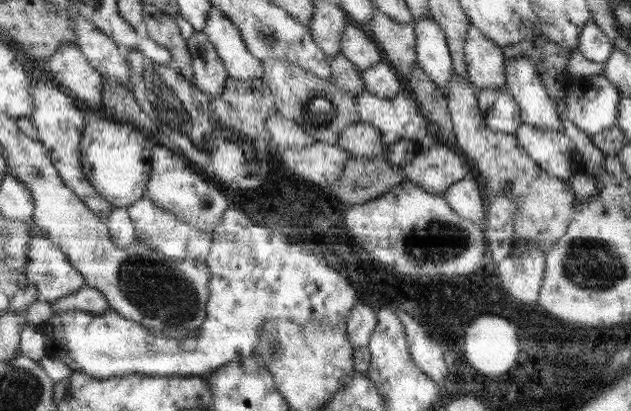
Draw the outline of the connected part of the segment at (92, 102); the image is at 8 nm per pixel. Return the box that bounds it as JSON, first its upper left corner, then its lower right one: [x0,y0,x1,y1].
[44,43,103,111]

